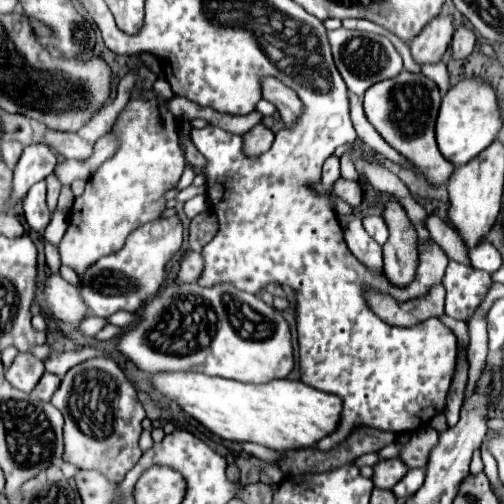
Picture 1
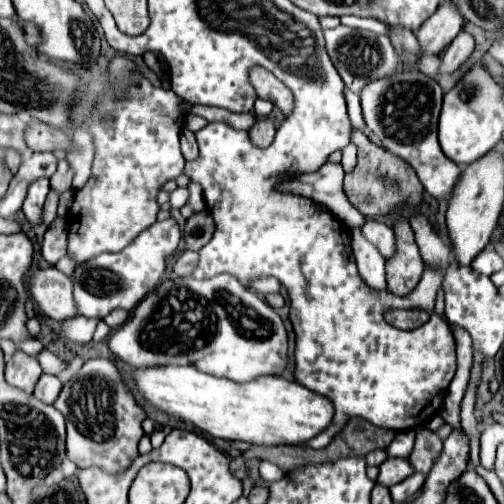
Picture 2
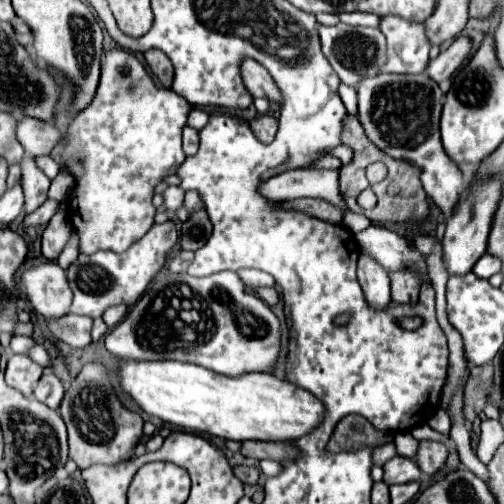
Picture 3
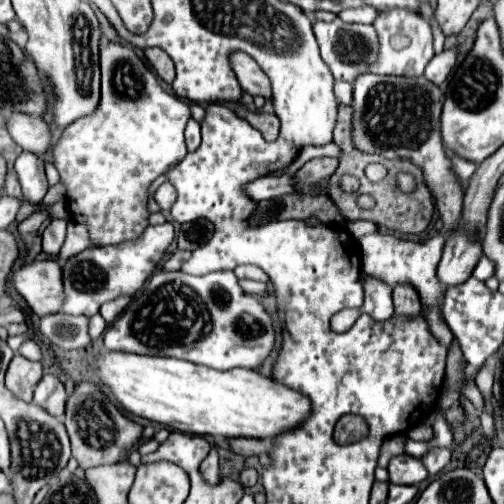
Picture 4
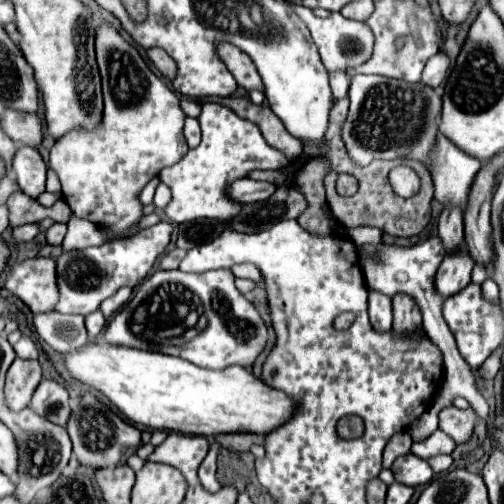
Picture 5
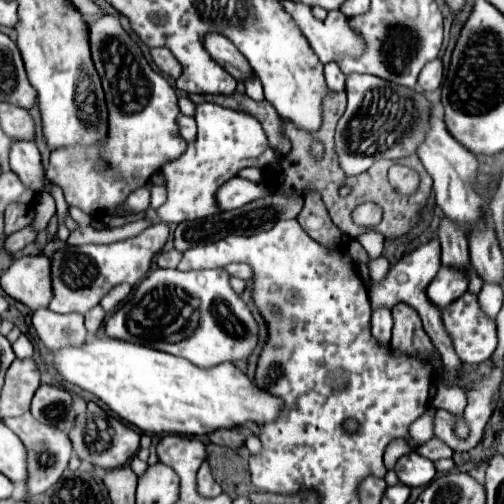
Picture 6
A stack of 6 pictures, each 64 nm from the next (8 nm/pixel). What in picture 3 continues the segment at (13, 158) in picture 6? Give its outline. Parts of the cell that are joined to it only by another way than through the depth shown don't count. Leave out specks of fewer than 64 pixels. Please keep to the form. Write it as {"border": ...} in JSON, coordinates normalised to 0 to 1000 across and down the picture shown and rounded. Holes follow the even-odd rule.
{"border":[[[48,313],[40,321],[44,333],[44,369],[48,369],[48,417],[52,425],[63,425],[71,413],[79,413],[91,397],[95,373],[99,373],[99,357],[95,349],[71,333],[67,313]]]}

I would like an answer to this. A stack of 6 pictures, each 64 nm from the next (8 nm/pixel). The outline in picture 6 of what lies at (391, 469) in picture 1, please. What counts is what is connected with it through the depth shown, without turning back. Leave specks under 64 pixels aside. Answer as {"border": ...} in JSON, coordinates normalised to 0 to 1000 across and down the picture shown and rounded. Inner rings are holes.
{"border":[[[813,897],[813,901],[798,905],[786,917],[782,937],[786,937],[790,952],[806,964],[845,964],[865,944],[865,929],[861,929],[857,913],[833,905],[825,897]]]}

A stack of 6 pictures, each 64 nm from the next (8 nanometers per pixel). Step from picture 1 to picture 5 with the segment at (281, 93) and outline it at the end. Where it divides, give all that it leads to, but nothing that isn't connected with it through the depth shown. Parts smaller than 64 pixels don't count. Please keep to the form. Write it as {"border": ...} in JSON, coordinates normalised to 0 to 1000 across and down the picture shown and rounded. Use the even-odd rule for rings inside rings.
{"border":[[[437,87],[433,107],[440,123],[452,131],[452,139],[460,143],[460,151],[468,155],[472,171],[480,171],[484,179],[520,179],[524,183],[516,147],[508,143],[508,131],[500,127],[492,107],[484,107],[480,99],[472,99],[460,87]]]}

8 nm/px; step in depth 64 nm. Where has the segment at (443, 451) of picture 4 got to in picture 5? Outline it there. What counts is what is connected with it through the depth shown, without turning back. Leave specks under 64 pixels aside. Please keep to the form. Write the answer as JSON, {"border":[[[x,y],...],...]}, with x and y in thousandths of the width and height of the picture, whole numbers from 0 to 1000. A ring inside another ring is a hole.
{"border":[[[869,901],[869,905],[849,909],[849,921],[857,925],[857,933],[861,933],[865,940],[873,940],[873,937],[881,937],[881,933],[893,929],[893,921],[897,921],[897,905],[889,905],[889,901]]]}

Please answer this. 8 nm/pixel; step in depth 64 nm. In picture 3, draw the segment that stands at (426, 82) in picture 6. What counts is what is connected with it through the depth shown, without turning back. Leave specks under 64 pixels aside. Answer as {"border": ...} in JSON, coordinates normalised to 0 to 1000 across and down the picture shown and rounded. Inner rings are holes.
{"border":[[[909,71],[893,87],[893,95],[873,103],[873,111],[853,123],[853,131],[845,139],[849,151],[865,163],[877,163],[877,159],[893,155],[929,115],[933,99],[937,99],[937,79],[925,75],[925,71]]]}

